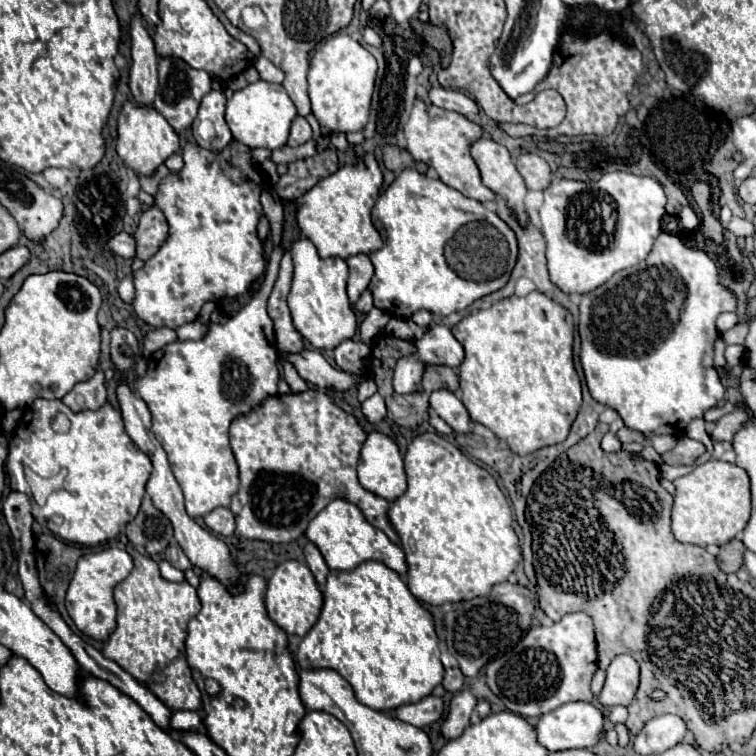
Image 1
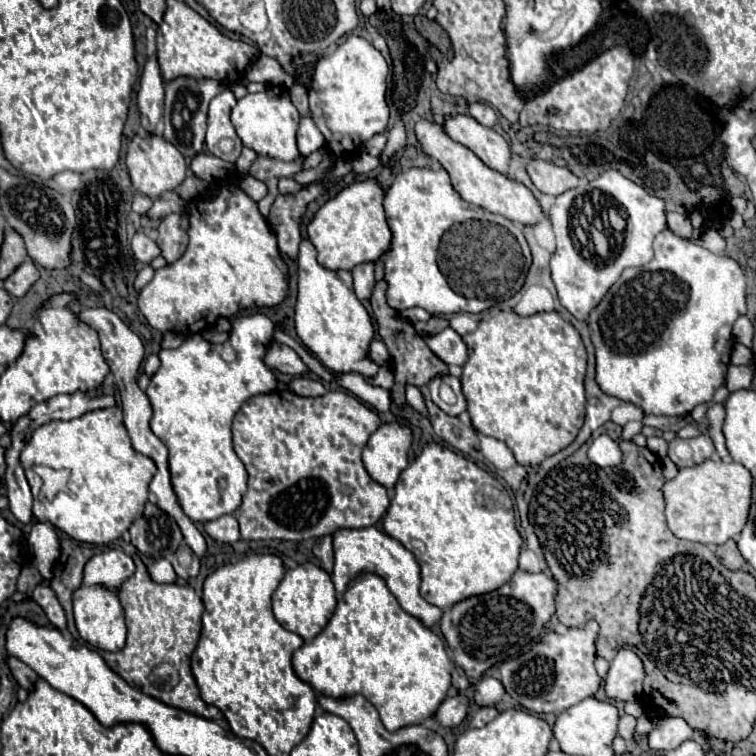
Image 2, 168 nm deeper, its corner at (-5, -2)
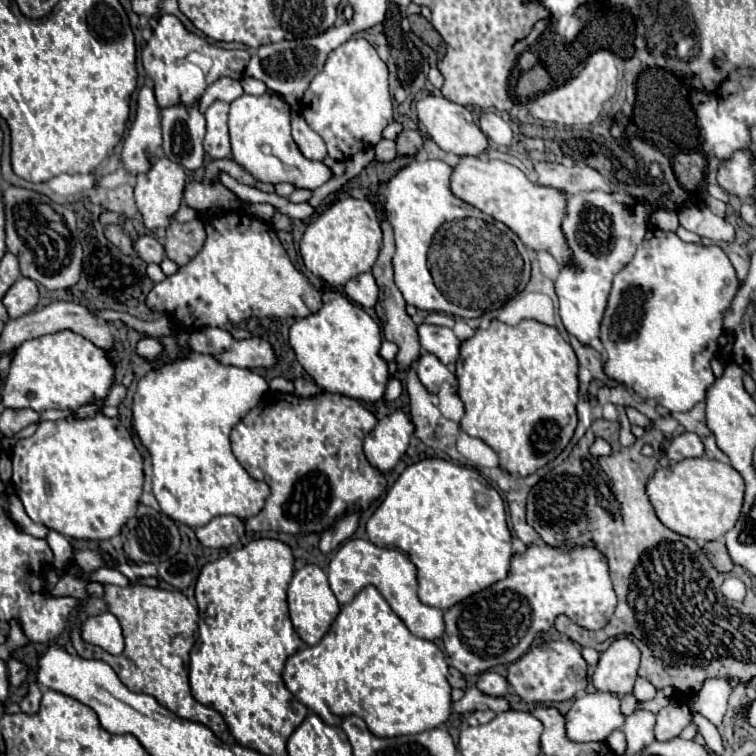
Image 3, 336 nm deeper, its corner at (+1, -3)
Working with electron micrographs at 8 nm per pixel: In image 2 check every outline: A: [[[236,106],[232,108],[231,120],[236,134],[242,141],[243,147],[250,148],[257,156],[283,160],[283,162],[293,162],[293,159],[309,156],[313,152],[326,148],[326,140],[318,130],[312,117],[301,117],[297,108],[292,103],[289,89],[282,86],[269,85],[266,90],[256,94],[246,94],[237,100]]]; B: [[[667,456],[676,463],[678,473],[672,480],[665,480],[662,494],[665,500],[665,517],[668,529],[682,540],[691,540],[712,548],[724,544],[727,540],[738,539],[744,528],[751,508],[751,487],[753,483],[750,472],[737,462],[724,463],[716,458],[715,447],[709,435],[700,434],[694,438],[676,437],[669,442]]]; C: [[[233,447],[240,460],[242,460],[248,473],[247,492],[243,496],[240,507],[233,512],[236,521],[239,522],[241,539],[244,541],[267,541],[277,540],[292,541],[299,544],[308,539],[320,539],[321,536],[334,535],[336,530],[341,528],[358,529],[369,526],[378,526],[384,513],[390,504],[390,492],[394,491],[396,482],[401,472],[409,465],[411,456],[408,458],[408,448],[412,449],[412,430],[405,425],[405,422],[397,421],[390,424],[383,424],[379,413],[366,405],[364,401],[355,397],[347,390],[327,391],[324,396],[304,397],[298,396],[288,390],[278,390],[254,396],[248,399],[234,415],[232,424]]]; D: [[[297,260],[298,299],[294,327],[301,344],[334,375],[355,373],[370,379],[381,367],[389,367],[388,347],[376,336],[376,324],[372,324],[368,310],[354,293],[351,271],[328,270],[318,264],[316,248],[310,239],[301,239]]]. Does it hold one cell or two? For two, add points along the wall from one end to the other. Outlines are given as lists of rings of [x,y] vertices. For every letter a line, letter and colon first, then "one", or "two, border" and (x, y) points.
A: two, border (301, 117), (296, 131), (296, 147), (301, 156)
B: two, border (715, 458), (704, 459), (694, 465), (678, 469)
C: two, border (382, 424), (367, 439), (361, 459), (365, 471), (388, 491)
D: two, border (376, 336), (369, 344), (368, 356), (380, 367)

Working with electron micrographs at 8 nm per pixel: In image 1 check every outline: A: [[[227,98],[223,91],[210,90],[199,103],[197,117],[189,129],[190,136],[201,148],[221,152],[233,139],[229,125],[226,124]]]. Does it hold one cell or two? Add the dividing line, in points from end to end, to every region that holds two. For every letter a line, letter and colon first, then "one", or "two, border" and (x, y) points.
A: one

